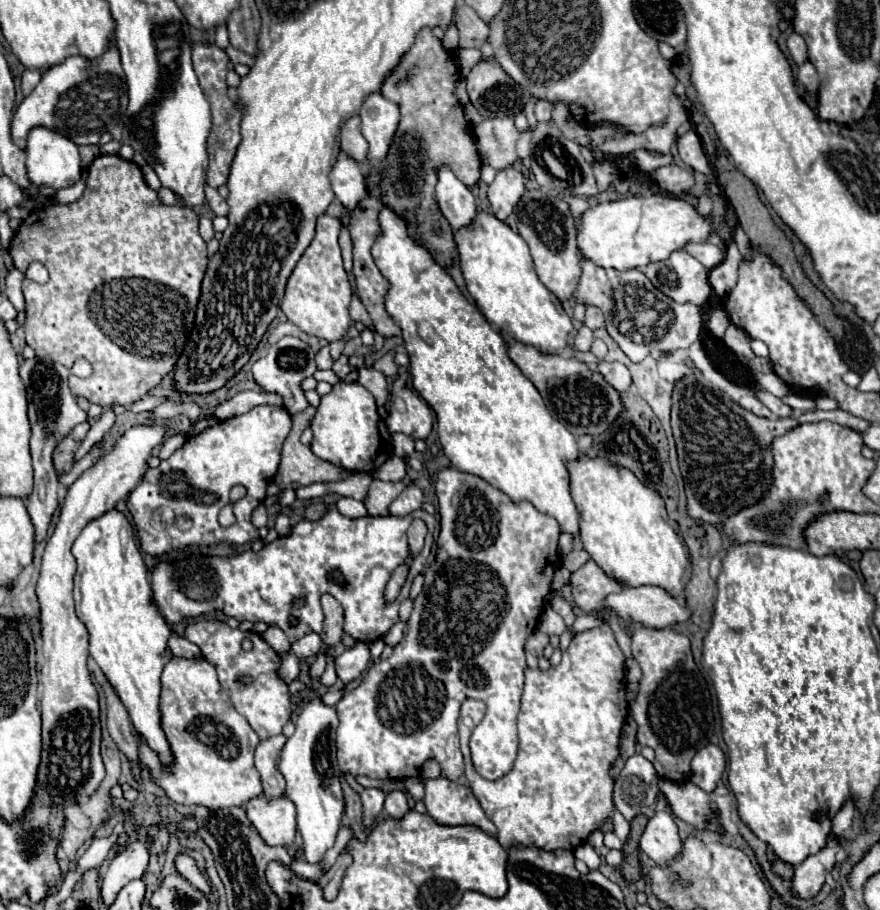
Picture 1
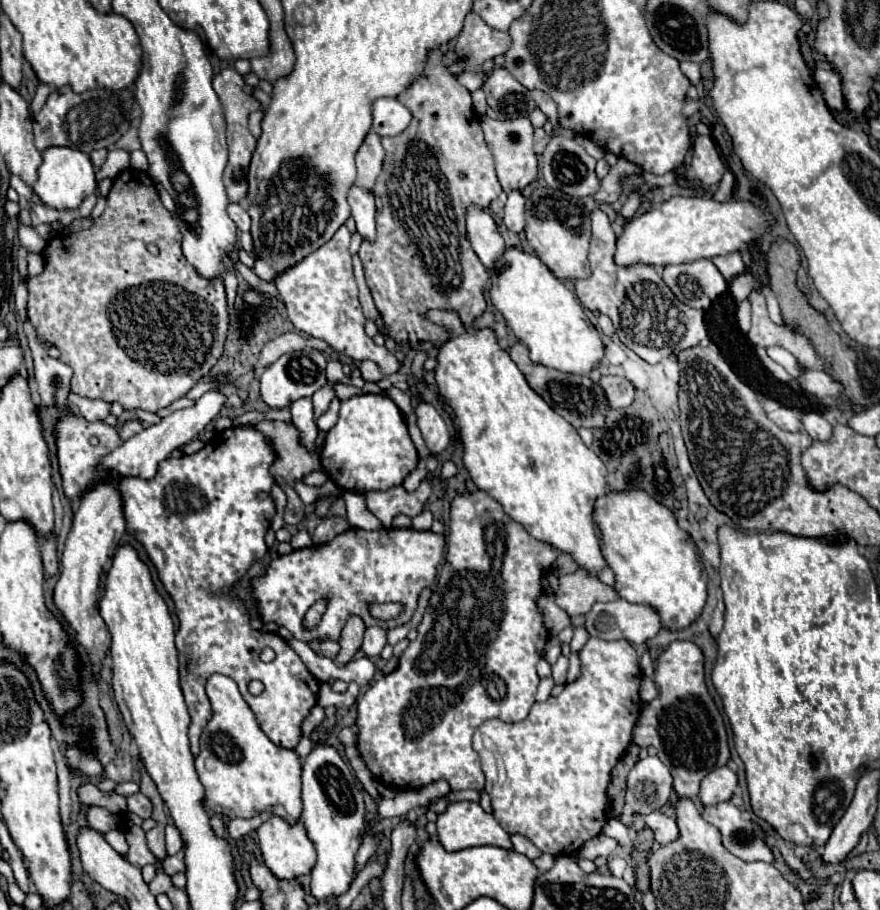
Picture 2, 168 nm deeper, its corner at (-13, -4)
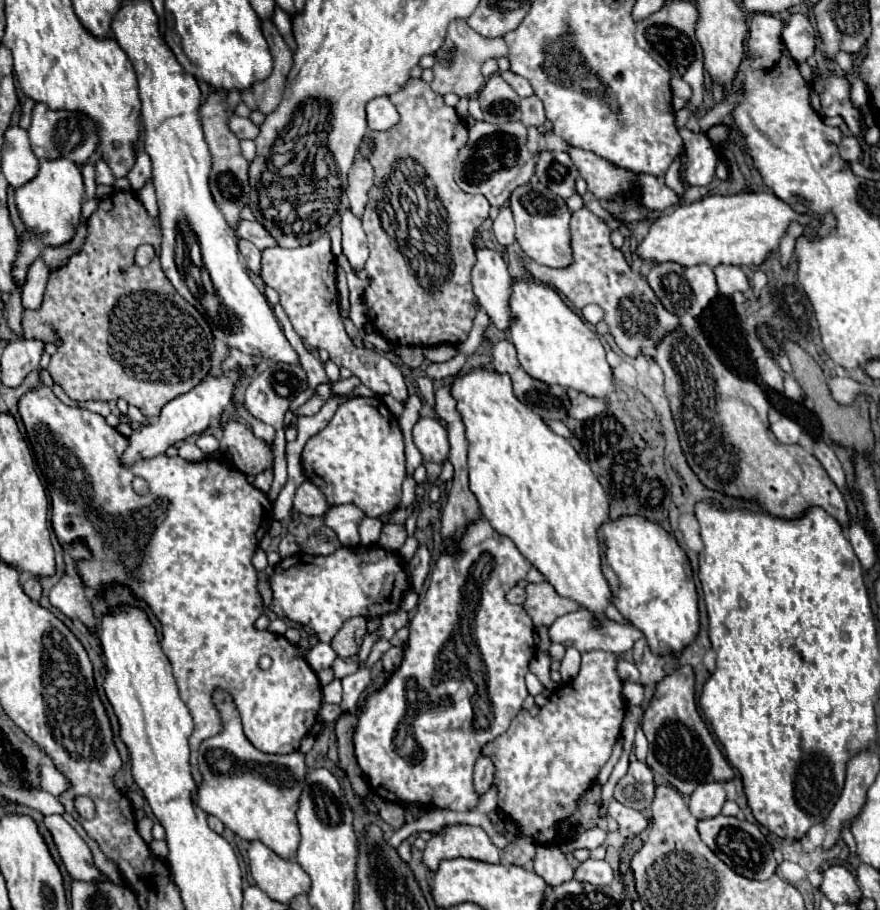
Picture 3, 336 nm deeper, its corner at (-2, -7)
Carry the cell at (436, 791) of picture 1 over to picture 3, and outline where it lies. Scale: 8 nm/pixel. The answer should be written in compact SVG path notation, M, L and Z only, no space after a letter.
M454 825L442 829L440 835L432 837L424 849L424 865L436 873L444 859L476 859L484 863L500 863L500 849L480 827Z

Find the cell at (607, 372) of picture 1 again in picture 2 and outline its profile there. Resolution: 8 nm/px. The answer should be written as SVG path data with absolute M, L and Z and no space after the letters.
M603 376L599 380L601 388L605 388L605 394L609 396L611 408L625 408L633 402L635 388L633 384L623 376Z

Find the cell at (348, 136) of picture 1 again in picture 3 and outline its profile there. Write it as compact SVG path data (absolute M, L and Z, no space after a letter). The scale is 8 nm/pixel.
M356 159L350 175L348 175L348 199L350 199L350 211L360 219L364 213L364 207L368 203L368 189L372 187L372 165L364 159Z

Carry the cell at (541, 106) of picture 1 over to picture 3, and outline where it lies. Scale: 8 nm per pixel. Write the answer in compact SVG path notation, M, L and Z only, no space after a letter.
M504 71L504 73L500 73L500 75L504 77L504 81L506 81L520 97L530 97L530 95L534 95L530 83L528 83L524 77L520 77L520 75L512 73L512 71Z

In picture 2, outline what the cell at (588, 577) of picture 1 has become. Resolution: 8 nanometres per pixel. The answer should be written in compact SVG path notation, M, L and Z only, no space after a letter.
M579 568L573 574L559 576L559 590L555 594L557 604L571 616L587 614L595 602L613 602L617 592L613 586L607 586L597 576L589 574L585 568Z

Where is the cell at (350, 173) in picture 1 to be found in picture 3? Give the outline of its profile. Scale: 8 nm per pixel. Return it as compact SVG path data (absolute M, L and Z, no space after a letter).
M346 211L342 215L342 253L346 255L354 273L362 271L362 267L368 259L366 235L362 231L360 219L354 219L354 215L350 215L350 211Z

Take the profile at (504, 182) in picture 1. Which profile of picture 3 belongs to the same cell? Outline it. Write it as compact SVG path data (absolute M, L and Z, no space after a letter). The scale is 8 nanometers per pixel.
M508 207L500 209L500 215L494 219L492 231L494 231L496 241L502 247L510 247L516 241L514 239L514 217L512 217L512 211Z

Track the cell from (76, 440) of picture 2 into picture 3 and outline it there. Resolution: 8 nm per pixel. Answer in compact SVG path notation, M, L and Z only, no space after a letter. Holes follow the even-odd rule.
M46 385L24 393L18 401L18 413L50 491L50 521L60 545L64 547L74 541L82 541L92 553L90 559L74 563L84 587L102 597L110 587L126 585L132 595L138 601L144 601L162 623L162 651L172 663L180 697L194 717L194 733L190 737L190 765L194 781L198 785L202 783L196 763L200 743L222 731L222 719L212 701L214 689L222 689L232 695L240 713L244 735L258 751L274 755L298 751L300 741L318 721L322 685L306 659L296 653L298 649L294 643L290 643L284 635L258 631L254 627L254 621L264 611L264 603L258 593L258 573L252 567L252 555L258 549L260 539L268 533L274 517L272 503L266 493L252 487L244 473L234 469L228 461L206 459L200 463L188 463L178 455L158 455L152 459L140 459L132 465L122 465L120 457L128 447L128 437L110 427L102 415L84 407L64 405ZM132 475L148 481L148 495L142 497L132 491ZM262 655L272 657L272 667L266 671L258 667L258 659Z

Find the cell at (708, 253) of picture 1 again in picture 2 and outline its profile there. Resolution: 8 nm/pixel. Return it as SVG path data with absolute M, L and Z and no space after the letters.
M731 252L731 254L725 254L725 256L715 256L715 258L711 258L711 262L719 268L719 272L725 276L727 282L733 276L737 276L745 270L745 264L743 264L739 252Z

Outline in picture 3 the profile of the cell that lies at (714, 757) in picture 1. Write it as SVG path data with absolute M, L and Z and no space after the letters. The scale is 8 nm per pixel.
M706 783L698 787L690 797L690 813L696 819L712 819L722 811L726 793L722 783Z

